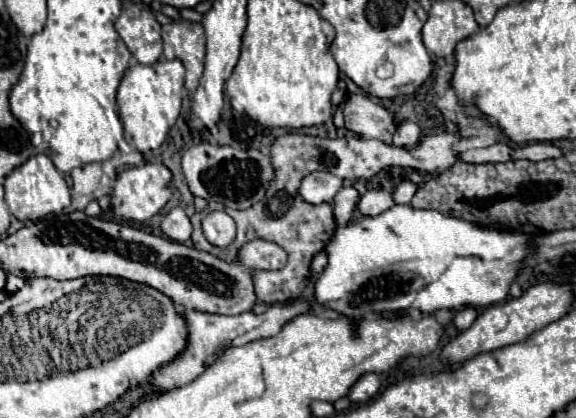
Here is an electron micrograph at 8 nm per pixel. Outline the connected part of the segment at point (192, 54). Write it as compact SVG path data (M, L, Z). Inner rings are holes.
M171 22L163 26L163 56L167 60L179 58L187 70L185 88L195 92L199 86L199 78L203 74L205 60L205 32L201 24L193 22Z

